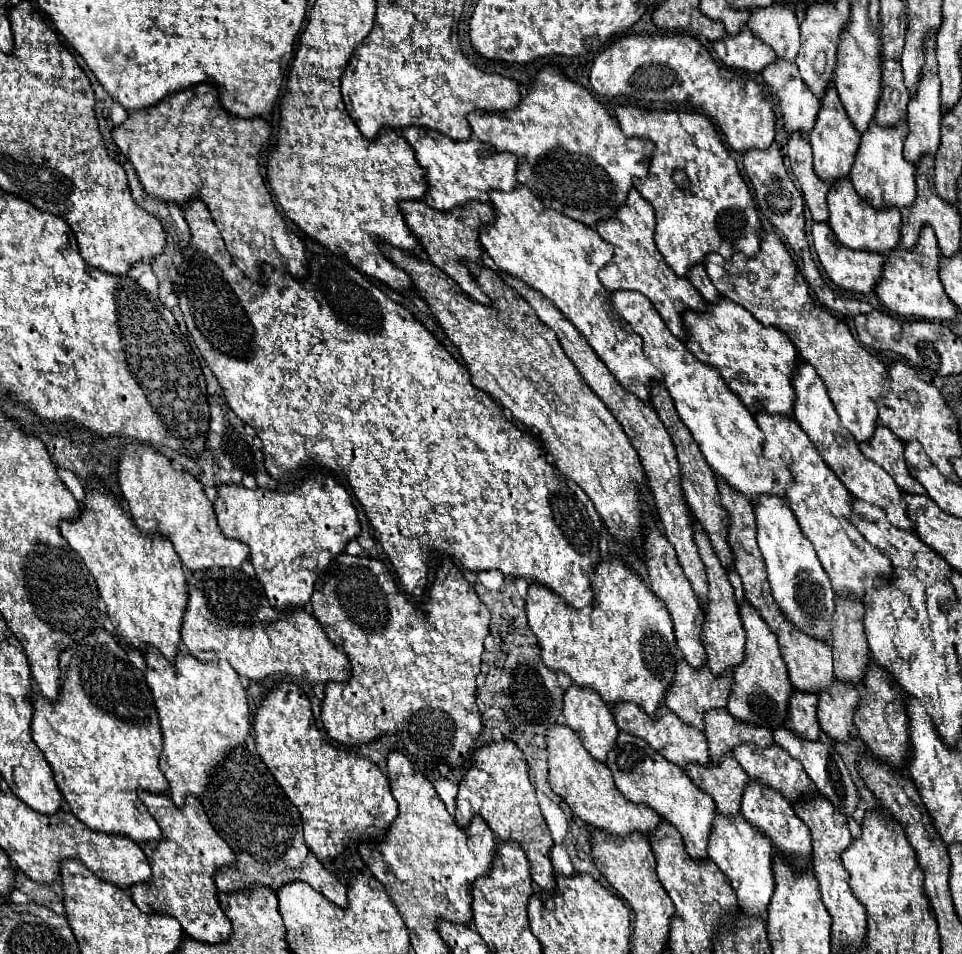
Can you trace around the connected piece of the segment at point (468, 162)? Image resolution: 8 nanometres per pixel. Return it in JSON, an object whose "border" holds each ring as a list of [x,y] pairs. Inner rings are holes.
{"border":[[[418,126],[402,128],[400,134],[410,142],[420,168],[424,168],[426,172],[424,176],[428,182],[428,190],[424,194],[424,202],[436,210],[446,212],[452,210],[454,206],[464,206],[470,200],[490,202],[488,200],[490,190],[508,192],[518,184],[516,182],[518,158],[508,152],[498,152],[486,142],[472,140],[472,138],[464,142],[460,140],[456,142],[436,130],[418,128]]]}

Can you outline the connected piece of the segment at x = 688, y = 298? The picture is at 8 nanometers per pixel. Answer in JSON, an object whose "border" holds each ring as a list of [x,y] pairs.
{"border":[[[634,188],[632,192],[628,192],[624,206],[620,206],[620,210],[616,210],[616,214],[612,218],[596,224],[596,232],[600,234],[600,238],[614,244],[614,256],[598,272],[598,278],[608,292],[638,290],[644,296],[648,296],[648,300],[654,304],[654,308],[666,322],[668,330],[684,342],[686,340],[686,332],[684,332],[684,324],[682,324],[684,310],[688,310],[688,308],[704,310],[706,302],[704,302],[704,298],[700,298],[698,290],[688,282],[688,278],[676,276],[674,270],[664,262],[662,254],[658,252],[656,244],[654,244],[654,226],[656,226],[656,220],[654,220],[652,204],[646,202],[644,198],[640,198],[640,192]]]}

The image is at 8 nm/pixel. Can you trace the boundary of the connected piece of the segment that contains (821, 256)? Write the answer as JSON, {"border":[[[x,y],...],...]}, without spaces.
{"border":[[[814,222],[812,224],[812,238],[814,238],[814,250],[818,254],[818,260],[822,264],[822,268],[826,270],[828,278],[850,292],[858,292],[858,294],[866,294],[870,292],[880,274],[882,274],[882,266],[884,266],[884,256],[880,252],[868,252],[868,250],[850,250],[838,242],[834,242],[834,238],[830,236],[834,234],[832,228],[826,222]]]}

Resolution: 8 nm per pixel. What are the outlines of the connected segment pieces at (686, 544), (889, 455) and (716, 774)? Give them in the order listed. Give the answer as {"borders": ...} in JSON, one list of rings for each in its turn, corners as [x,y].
{"borders":[[[[482,252],[482,264],[488,266],[490,270],[494,270],[500,278],[504,278],[504,282],[508,282],[508,286],[512,286],[512,290],[516,290],[520,296],[526,298],[526,302],[532,306],[532,310],[536,312],[536,316],[556,332],[562,350],[566,352],[566,356],[574,362],[574,366],[578,368],[578,372],[584,376],[586,384],[600,396],[600,400],[608,406],[608,410],[614,414],[614,418],[620,422],[620,426],[624,428],[626,436],[630,438],[634,450],[638,452],[640,464],[644,466],[646,478],[648,478],[648,486],[650,492],[654,496],[656,502],[656,510],[658,510],[658,518],[660,524],[664,528],[664,534],[668,538],[668,542],[674,546],[680,566],[686,574],[686,578],[690,580],[696,596],[700,598],[700,604],[704,606],[706,602],[706,594],[708,594],[708,580],[706,580],[706,570],[704,564],[700,562],[700,554],[696,550],[694,538],[692,538],[692,520],[690,520],[690,512],[686,508],[684,496],[682,496],[682,486],[680,486],[680,470],[678,470],[678,460],[676,460],[676,452],[672,448],[672,440],[668,436],[668,432],[664,430],[664,424],[660,422],[656,410],[652,410],[652,406],[648,406],[648,402],[640,400],[638,396],[634,396],[632,392],[628,392],[616,378],[612,378],[610,370],[604,366],[604,362],[600,362],[600,358],[596,358],[596,354],[592,354],[592,348],[588,346],[588,342],[584,342],[584,338],[580,338],[578,330],[560,314],[560,310],[556,310],[556,306],[552,306],[552,302],[548,302],[548,298],[542,298],[540,292],[532,290],[530,286],[524,286],[524,282],[520,282],[518,278],[512,278],[510,274],[504,274],[498,270],[498,266],[492,262],[492,258],[488,258],[488,254]]],[[[878,424],[872,438],[860,442],[858,448],[862,450],[864,456],[874,460],[878,466],[882,466],[904,492],[926,494],[924,486],[920,486],[920,482],[914,482],[914,478],[906,468],[902,440],[896,438],[886,426]]],[[[724,754],[720,762],[710,762],[710,766],[690,764],[686,772],[698,788],[714,798],[718,812],[726,816],[740,812],[740,800],[748,784],[748,774],[744,774],[744,768],[736,762],[734,754]]]]}

